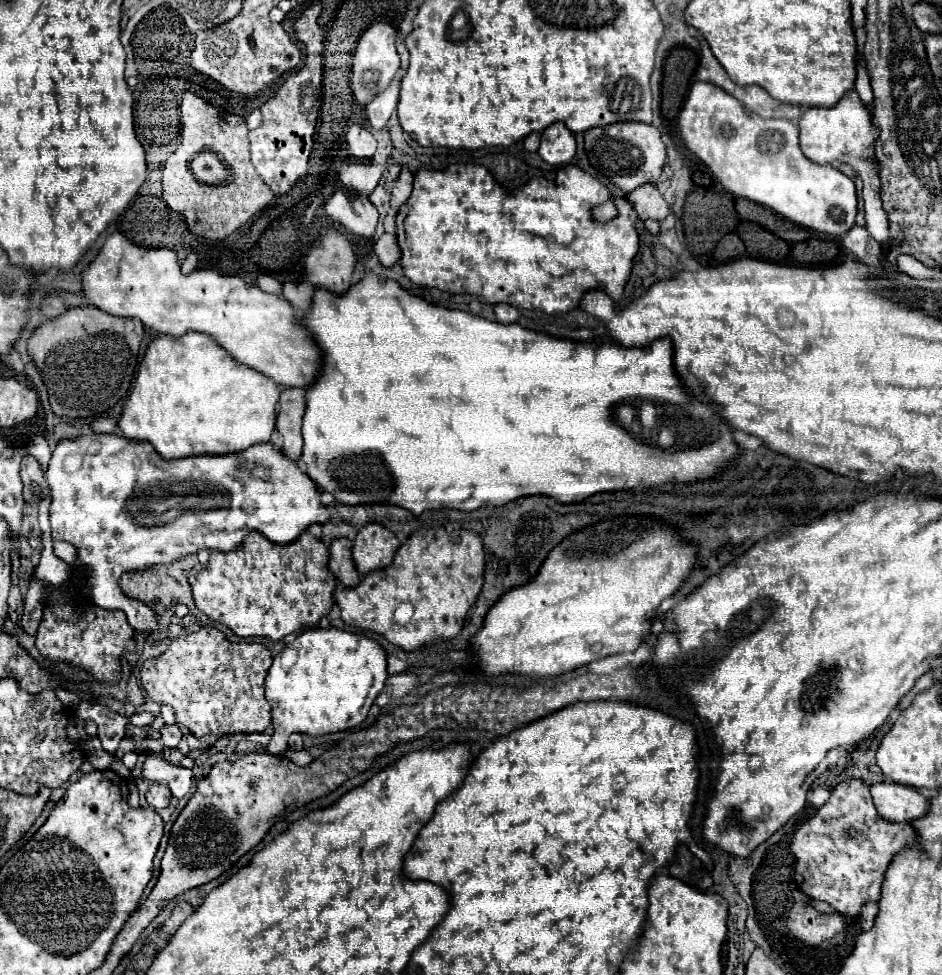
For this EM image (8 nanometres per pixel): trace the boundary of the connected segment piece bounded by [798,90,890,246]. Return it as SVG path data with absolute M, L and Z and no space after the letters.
M850 90L836 106L832 108L808 108L804 110L798 128L800 128L800 148L806 158L818 164L832 164L834 160L842 160L862 176L864 208L866 208L866 228L870 236L882 246L890 244L888 236L888 216L882 208L880 200L880 180L878 180L878 162L875 158L874 140L876 128L872 128L870 112L860 102L856 90Z

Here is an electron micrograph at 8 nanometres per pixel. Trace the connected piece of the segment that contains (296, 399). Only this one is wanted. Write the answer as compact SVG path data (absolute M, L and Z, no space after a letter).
M284 388L278 400L276 432L284 438L282 454L298 460L302 454L302 416L304 416L304 388Z

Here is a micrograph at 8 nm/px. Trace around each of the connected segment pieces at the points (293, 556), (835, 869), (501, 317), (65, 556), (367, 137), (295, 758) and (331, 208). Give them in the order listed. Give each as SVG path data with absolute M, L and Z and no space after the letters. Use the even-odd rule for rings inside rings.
M250 532L238 550L210 552L206 564L198 564L190 570L188 582L196 606L208 618L228 626L242 638L266 636L270 640L280 640L302 628L318 626L318 620L326 616L334 604L332 590L336 578L350 588L360 582L350 550L352 542L348 538L336 538L330 544L328 560L328 546L308 532L292 544L272 544L260 532ZM250 538L258 540L258 544L252 544ZM324 594L330 598L320 598Z
M862 780L840 782L832 790L828 802L822 808L818 808L818 812L812 818L802 822L792 836L790 851L796 858L794 880L806 896L828 902L842 916L858 918L860 910L866 902L880 900L884 874L886 874L892 858L902 848L916 848L916 846L918 846L918 832L910 824L892 824L892 822L880 818L874 808L874 802L872 802L870 788Z
M496 304L494 312L496 312L498 322L502 322L502 324L512 324L512 322L516 322L516 316L518 316L518 310L510 304Z
M56 542L54 544L54 554L58 558L62 558L64 562L68 562L68 564L74 564L76 562L76 550L68 542Z
M360 124L350 126L350 130L346 132L346 142L348 142L348 152L354 158L370 160L376 152L376 138Z
M288 748L288 750L284 752L284 756L290 758L292 762L296 762L298 766L306 766L306 764L310 764L310 760L312 760L306 750L294 750L294 748Z
M336 190L324 204L324 210L348 232L372 238L378 222L378 210L368 196L356 196L354 200L350 200L342 190Z

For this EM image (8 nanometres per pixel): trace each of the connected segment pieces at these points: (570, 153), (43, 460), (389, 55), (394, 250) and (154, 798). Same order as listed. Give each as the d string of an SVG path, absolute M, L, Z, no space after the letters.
M560 122L548 126L542 132L542 142L540 142L538 154L548 164L568 164L576 154L574 134L568 132L568 128Z
M36 436L36 438L32 440L32 446L28 446L28 454L36 456L38 462L40 462L42 466L46 466L52 452L50 452L50 446L48 446L48 442L44 440L44 436Z
M374 22L370 28L360 36L354 58L352 58L352 76L350 76L350 86L354 92L354 98L362 104L368 106L380 92L384 92L396 72L400 70L400 56L396 50L396 30L394 26L386 22Z
M384 232L378 238L378 242L374 244L374 250L376 250L376 254L378 254L378 258L380 258L380 262L384 266L392 266L392 264L396 264L400 260L400 248L398 248L396 236L392 236L388 232Z
M152 784L150 790L146 792L146 800L152 808L160 810L160 808L166 808L168 802L170 802L170 788L164 786L164 784Z

